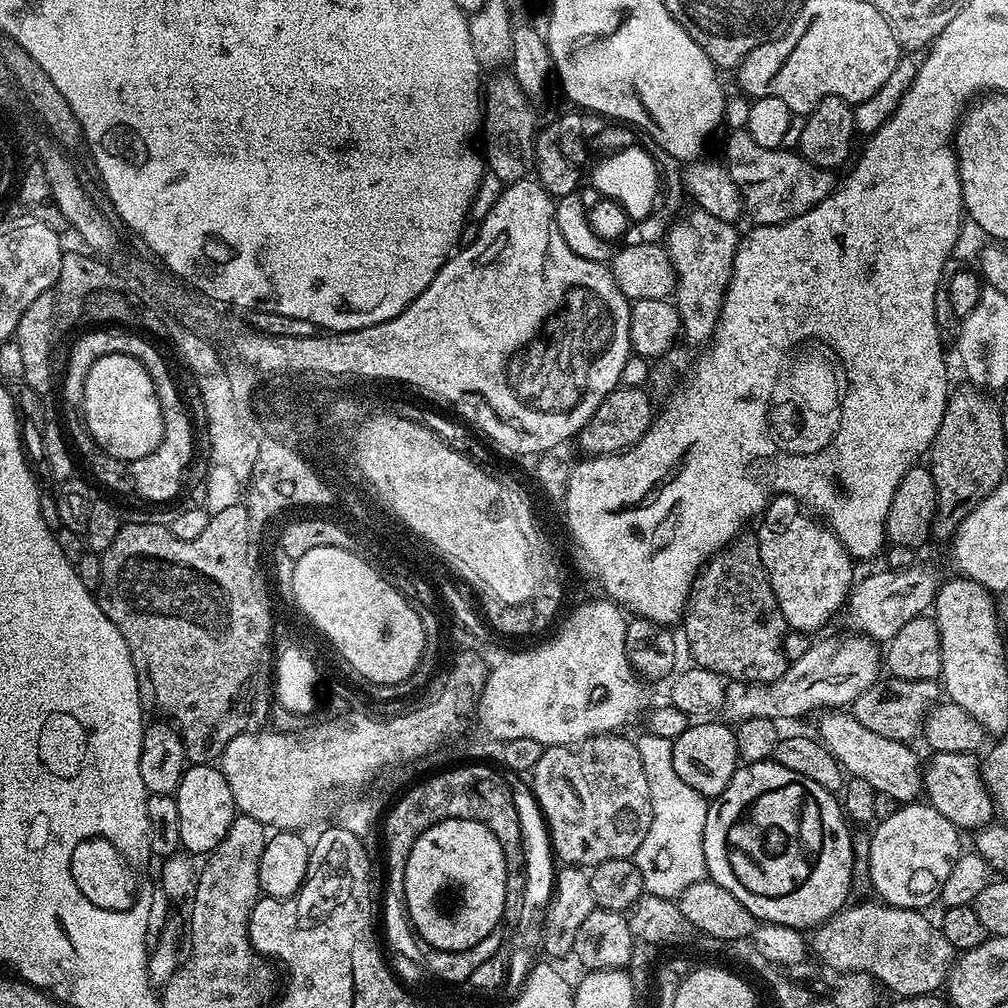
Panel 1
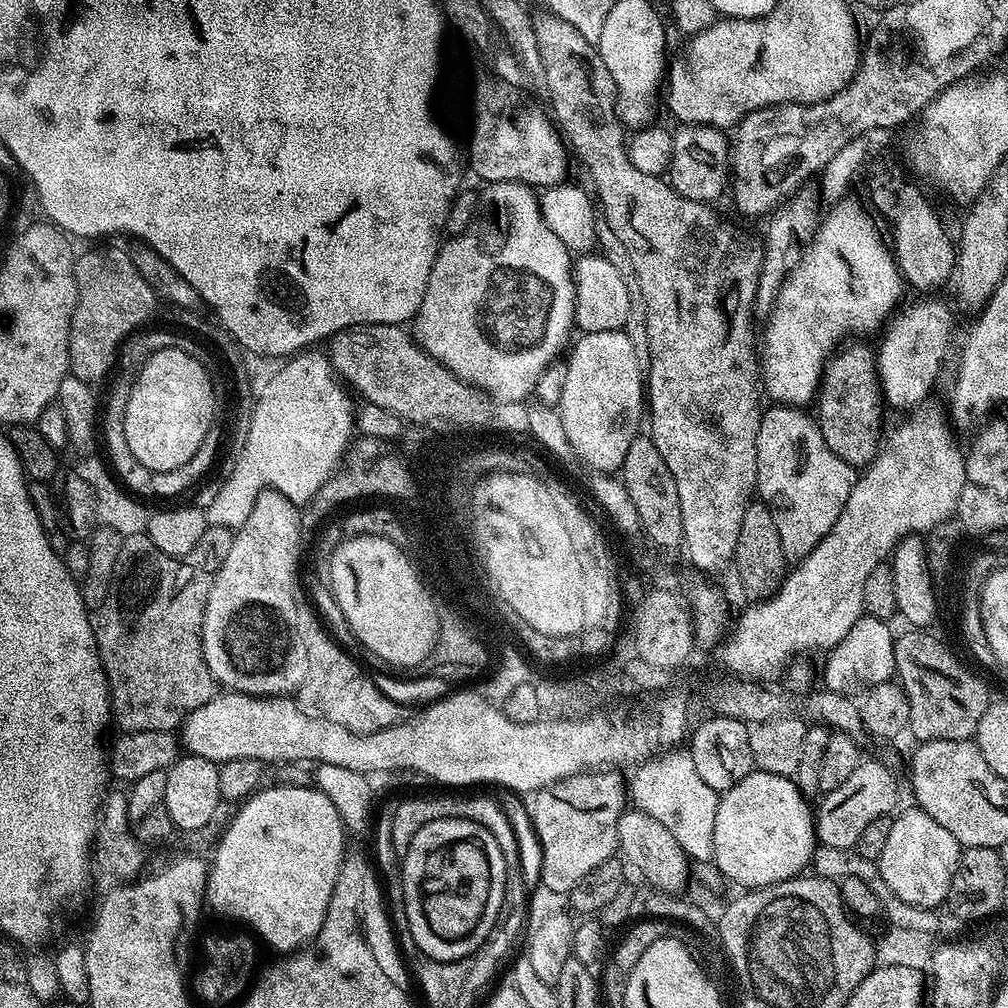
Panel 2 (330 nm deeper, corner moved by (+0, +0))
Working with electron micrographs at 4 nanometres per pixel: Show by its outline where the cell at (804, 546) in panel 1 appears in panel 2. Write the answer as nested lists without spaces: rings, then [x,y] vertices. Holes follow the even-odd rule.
[[[786,404],[768,407],[763,409],[758,430],[756,486],[759,499],[774,518],[786,560],[799,562],[838,522],[858,472],[826,446],[820,425],[809,413],[808,416],[804,413],[807,411],[803,407]]]

